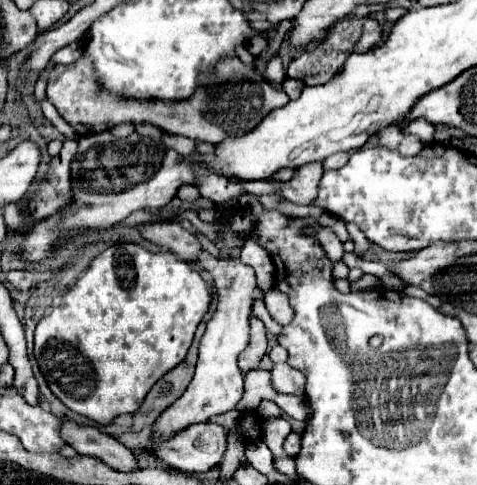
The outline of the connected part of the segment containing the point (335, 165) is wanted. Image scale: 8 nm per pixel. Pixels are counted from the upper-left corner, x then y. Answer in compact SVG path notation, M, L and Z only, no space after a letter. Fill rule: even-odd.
M347 151L347 153L335 153L335 155L331 155L331 157L327 157L323 161L323 167L325 167L325 171L339 169L339 167L343 167L349 161L349 157L351 157L351 151Z

